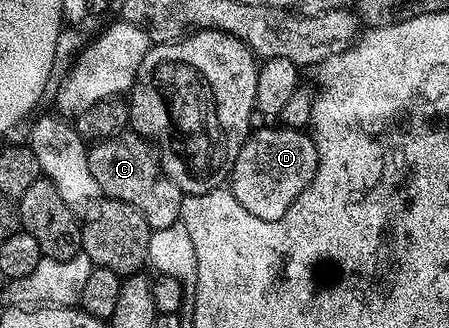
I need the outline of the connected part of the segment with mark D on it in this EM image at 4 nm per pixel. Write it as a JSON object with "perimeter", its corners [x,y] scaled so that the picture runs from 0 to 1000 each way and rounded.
{"perimeter":[[[572,384],[555,409],[539,454],[530,454],[512,537],[512,591],[548,649],[566,649],[566,662],[584,662],[584,674],[619,674],[664,588],[690,564],[708,515],[708,460],[693,409],[657,387],[612,384]]]}

